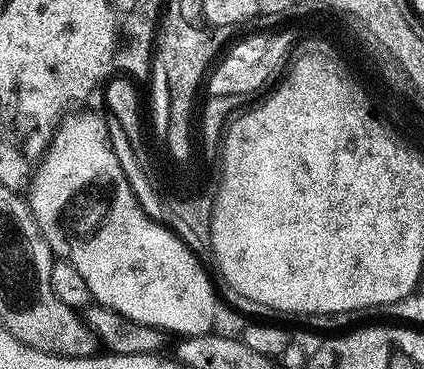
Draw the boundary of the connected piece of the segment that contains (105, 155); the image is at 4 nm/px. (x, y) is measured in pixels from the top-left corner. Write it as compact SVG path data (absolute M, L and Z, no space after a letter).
M77 113L74 117L67 118L58 127L57 134L54 135L53 142L50 143L49 150L46 151L45 158L41 161L41 166L33 173L33 182L29 185L27 200L29 202L29 210L32 211L35 223L39 227L41 234L44 235L50 250L60 260L71 263L71 267L77 268L79 275L83 275L84 281L87 282L87 287L91 287L91 295L96 304L106 305L111 311L115 311L135 323L149 325L156 330L164 330L163 328L165 328L173 333L181 332L181 335L186 336L212 332L214 328L213 315L217 303L219 304L215 294L214 282L209 282L209 273L197 262L196 255L189 250L192 248L170 226L162 224L160 221L154 221L144 213L144 209L133 194L132 187L128 185L127 175L124 174L123 167L120 166L120 161L112 149L112 143L109 141L109 130L102 114L100 117L97 113Z

